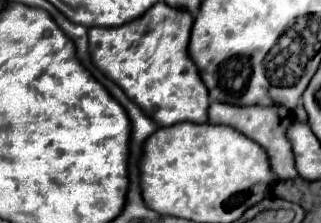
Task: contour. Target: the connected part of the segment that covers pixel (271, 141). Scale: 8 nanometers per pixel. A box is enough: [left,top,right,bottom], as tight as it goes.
[208,102,298,180]

